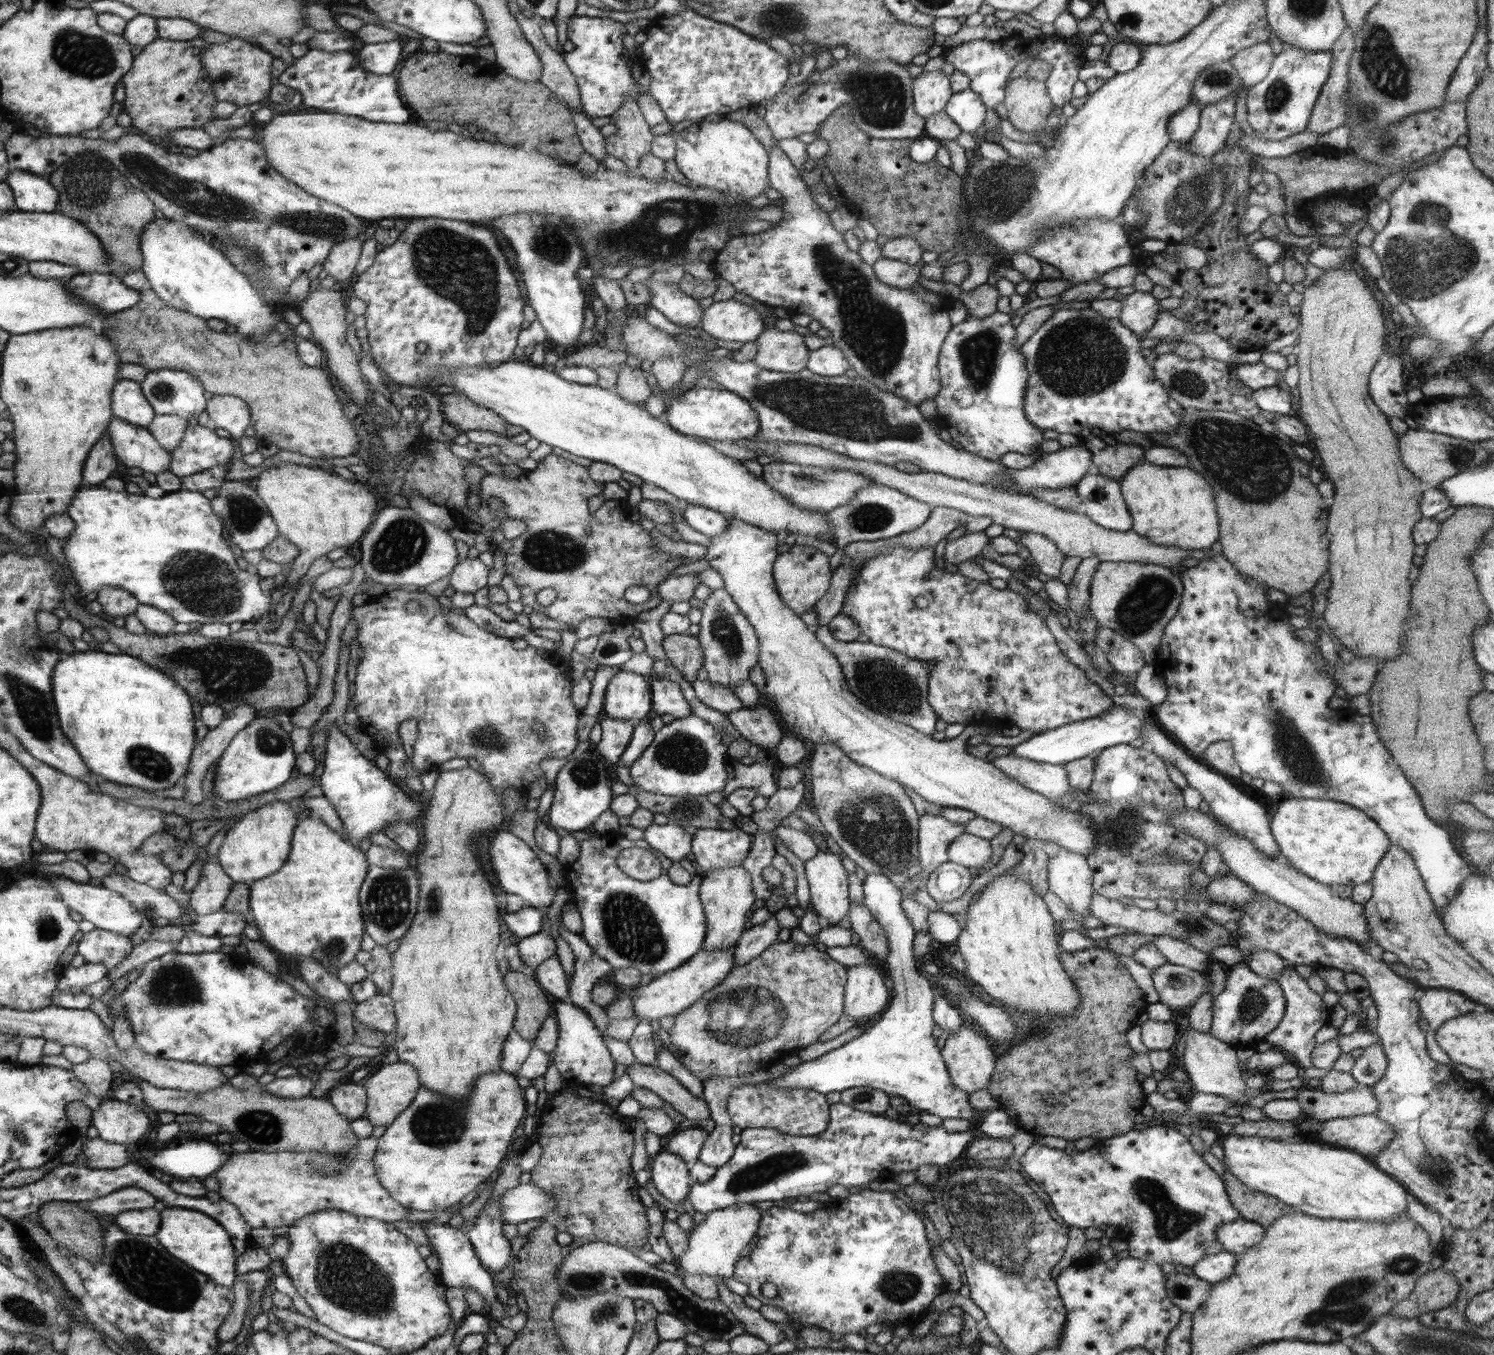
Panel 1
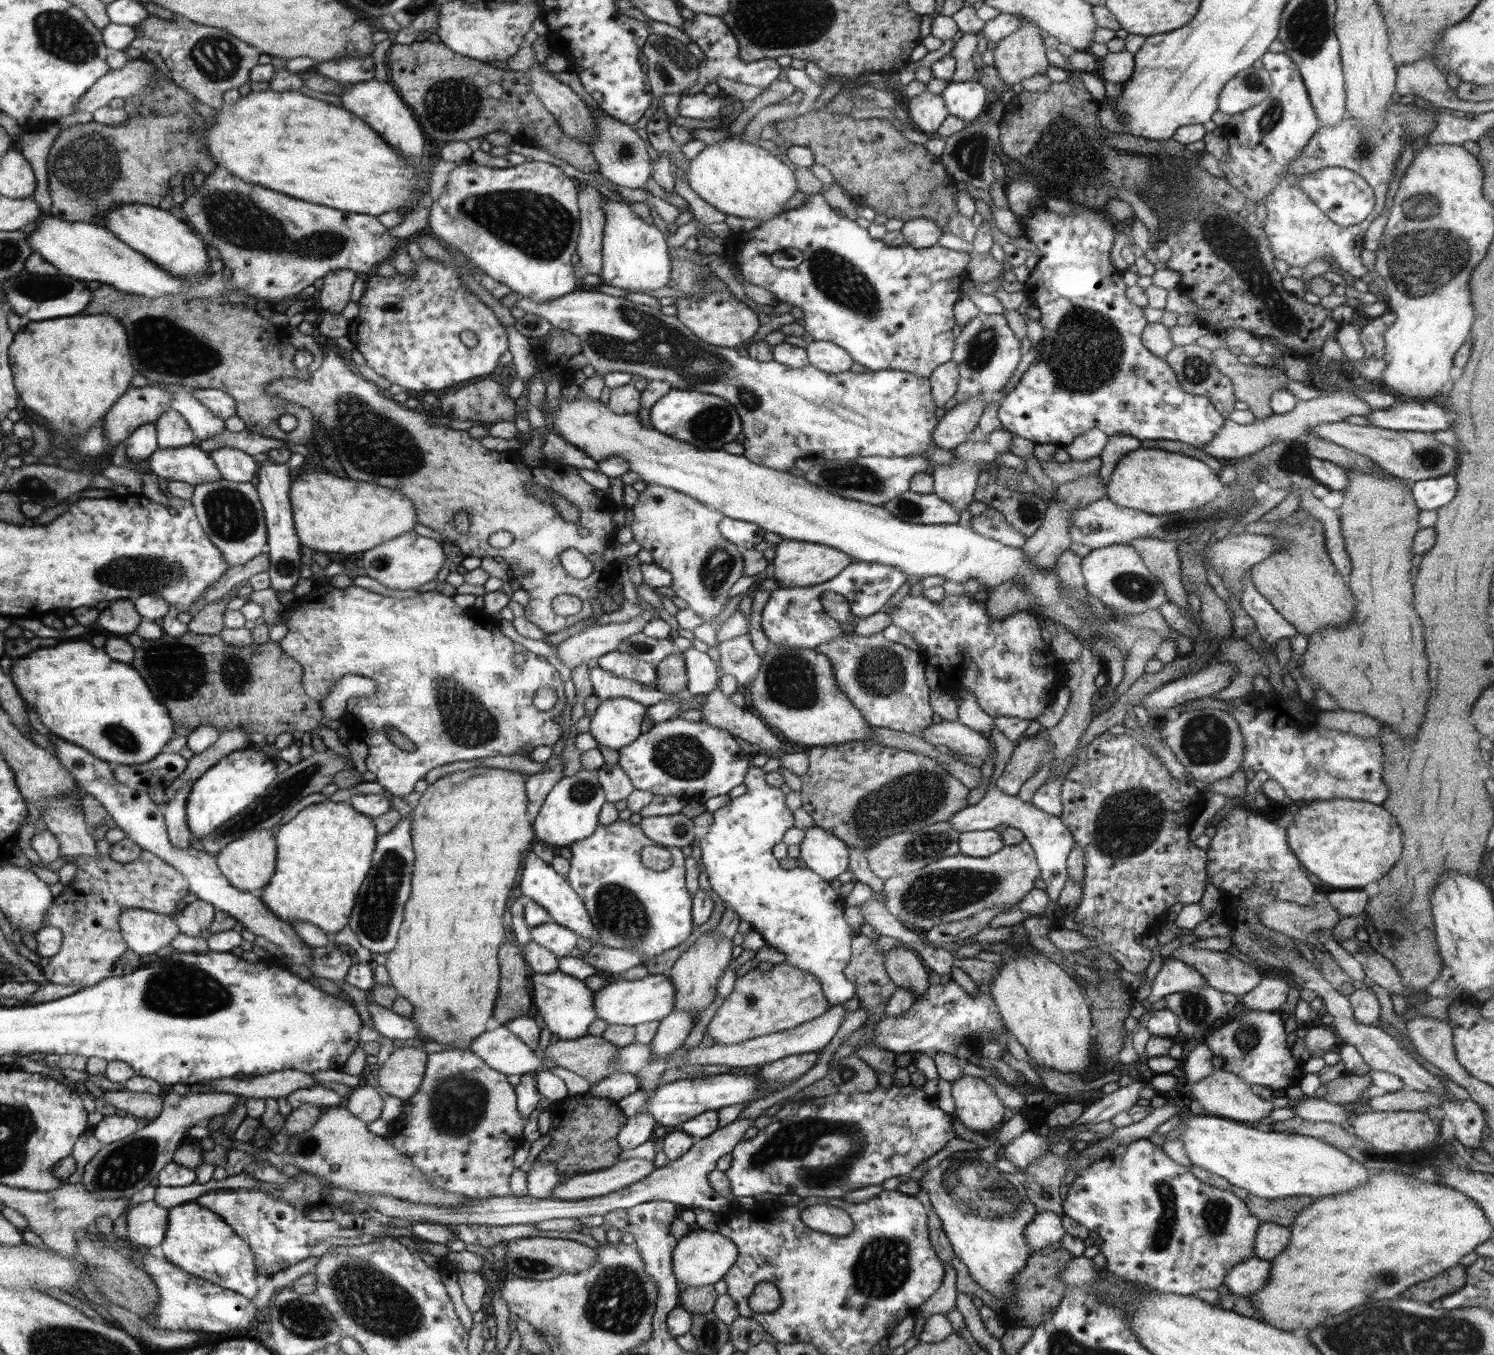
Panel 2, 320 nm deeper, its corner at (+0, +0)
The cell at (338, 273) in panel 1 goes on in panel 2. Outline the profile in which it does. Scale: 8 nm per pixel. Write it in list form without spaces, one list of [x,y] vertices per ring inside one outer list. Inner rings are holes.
[[[334,270],[324,277],[324,283],[320,292],[318,292],[318,300],[320,306],[325,312],[334,314],[341,313],[344,307],[351,301],[352,284],[356,282],[358,276],[353,270]]]

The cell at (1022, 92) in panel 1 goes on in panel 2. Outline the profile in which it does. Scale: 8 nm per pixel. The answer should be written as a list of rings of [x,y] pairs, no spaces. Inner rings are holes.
[[[1024,17],[1022,26],[996,43],[993,67],[1000,79],[1011,88],[1036,74],[1044,75],[1052,65],[1046,58],[1044,33],[1032,20]]]

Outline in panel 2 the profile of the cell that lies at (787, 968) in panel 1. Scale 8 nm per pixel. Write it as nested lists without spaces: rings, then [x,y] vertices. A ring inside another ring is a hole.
[[[786,962],[774,965],[766,973],[754,968],[736,981],[735,989],[714,1012],[705,1034],[710,1035],[714,1043],[734,1046],[752,1038],[795,1029],[822,1016],[831,1008],[832,1004],[827,1001],[823,988],[814,975],[800,971]]]

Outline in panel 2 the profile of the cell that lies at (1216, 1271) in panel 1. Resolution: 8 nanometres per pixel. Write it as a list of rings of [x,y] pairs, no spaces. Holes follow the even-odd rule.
[[[1256,1256],[1233,1266],[1223,1284],[1234,1294],[1248,1296],[1266,1286],[1270,1276],[1271,1261]]]

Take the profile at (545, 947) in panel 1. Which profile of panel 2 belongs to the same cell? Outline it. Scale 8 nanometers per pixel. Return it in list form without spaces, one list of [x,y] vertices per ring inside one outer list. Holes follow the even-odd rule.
[[[552,920],[548,924],[532,928],[530,932],[533,942],[544,946],[559,958],[572,955],[572,951],[577,948],[577,935]]]

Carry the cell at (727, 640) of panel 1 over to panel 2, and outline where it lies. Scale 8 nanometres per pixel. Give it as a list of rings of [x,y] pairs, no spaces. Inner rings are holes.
[[[648,484],[644,492],[640,492],[638,502],[630,508],[632,524],[629,525],[633,540],[652,555],[653,564],[672,574],[671,587],[678,598],[683,598],[692,610],[704,619],[704,623],[713,624],[727,601],[732,585],[743,576],[743,554],[739,546],[721,533],[720,524],[724,513],[704,506],[694,498],[671,488]]]

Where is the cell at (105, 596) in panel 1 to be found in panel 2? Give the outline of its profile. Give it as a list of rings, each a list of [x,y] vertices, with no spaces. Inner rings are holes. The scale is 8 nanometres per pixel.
[[[120,599],[100,611],[98,624],[117,636],[128,636],[139,628],[143,615],[135,609],[135,603],[130,599]]]

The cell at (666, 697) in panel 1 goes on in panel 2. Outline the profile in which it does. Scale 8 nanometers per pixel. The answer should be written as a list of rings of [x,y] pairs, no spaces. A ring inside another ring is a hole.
[[[614,650],[606,653],[598,659],[598,666],[621,679],[628,679],[643,685],[656,682],[656,666],[626,652]]]

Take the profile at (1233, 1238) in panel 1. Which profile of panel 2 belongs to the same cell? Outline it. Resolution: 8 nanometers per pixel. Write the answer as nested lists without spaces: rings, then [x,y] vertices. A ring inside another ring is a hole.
[[[1261,1222],[1254,1241],[1254,1256],[1271,1261],[1290,1244],[1290,1241],[1291,1230],[1289,1227],[1273,1222]]]

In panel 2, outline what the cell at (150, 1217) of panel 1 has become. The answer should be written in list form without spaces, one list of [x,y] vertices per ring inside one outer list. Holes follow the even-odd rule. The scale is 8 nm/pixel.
[[[153,1200],[129,1208],[126,1219],[127,1242],[158,1250],[166,1240],[169,1217],[169,1208]]]

